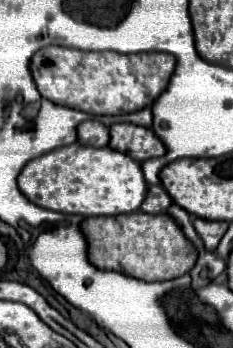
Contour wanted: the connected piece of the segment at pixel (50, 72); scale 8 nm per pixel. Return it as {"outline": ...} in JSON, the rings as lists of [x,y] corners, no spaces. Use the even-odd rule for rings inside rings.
{"outline":[[[46,46],[32,56],[30,72],[38,92],[62,106],[88,114],[128,114],[152,106],[166,90],[176,68],[176,58],[164,52],[116,54],[116,52],[82,52],[62,46]]]}

